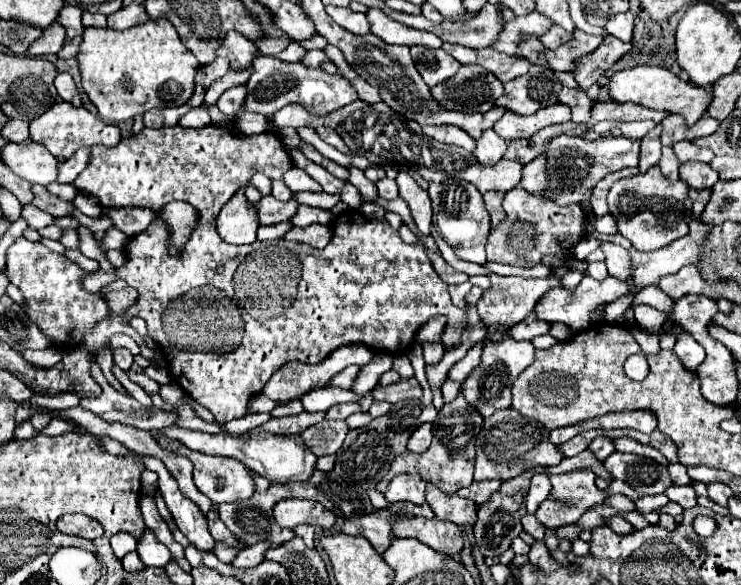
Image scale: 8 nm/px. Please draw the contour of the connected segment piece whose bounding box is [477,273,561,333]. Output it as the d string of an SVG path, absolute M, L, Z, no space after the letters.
M489 273L489 281L491 281L491 287L477 301L479 315L481 315L483 323L489 325L489 333L495 333L499 329L497 323L505 323L505 327L511 327L511 325L523 321L531 313L531 307L535 305L535 299L541 299L541 295L545 295L551 287L559 287L561 285L561 277L557 277L555 273L551 273L545 279L501 277L501 275Z

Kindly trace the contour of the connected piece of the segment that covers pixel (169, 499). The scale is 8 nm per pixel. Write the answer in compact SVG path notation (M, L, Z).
M141 457L145 463L145 469L155 471L159 475L159 487L161 487L161 495L177 523L177 527L181 529L181 533L201 551L211 551L215 545L215 539L209 533L207 527L207 517L205 513L187 497L183 497L183 493L179 491L177 481L173 479L173 475L167 471L167 467L163 465L161 459L155 457Z

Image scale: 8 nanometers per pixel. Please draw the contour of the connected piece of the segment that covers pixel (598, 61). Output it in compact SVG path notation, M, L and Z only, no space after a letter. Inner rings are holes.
M607 35L605 41L599 45L597 51L593 51L593 53L589 53L587 57L579 59L577 69L573 71L575 77L579 79L579 85L581 85L583 89L595 85L597 79L599 79L605 71L613 69L613 65L615 65L625 53L629 53L629 51L631 51L631 43L623 43L623 41L619 41L617 37Z

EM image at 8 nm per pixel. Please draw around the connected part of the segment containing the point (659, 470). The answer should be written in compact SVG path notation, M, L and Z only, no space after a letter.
M615 451L603 461L603 465L611 473L613 479L625 481L641 497L659 495L659 493L665 493L667 487L671 487L667 467L641 455Z

